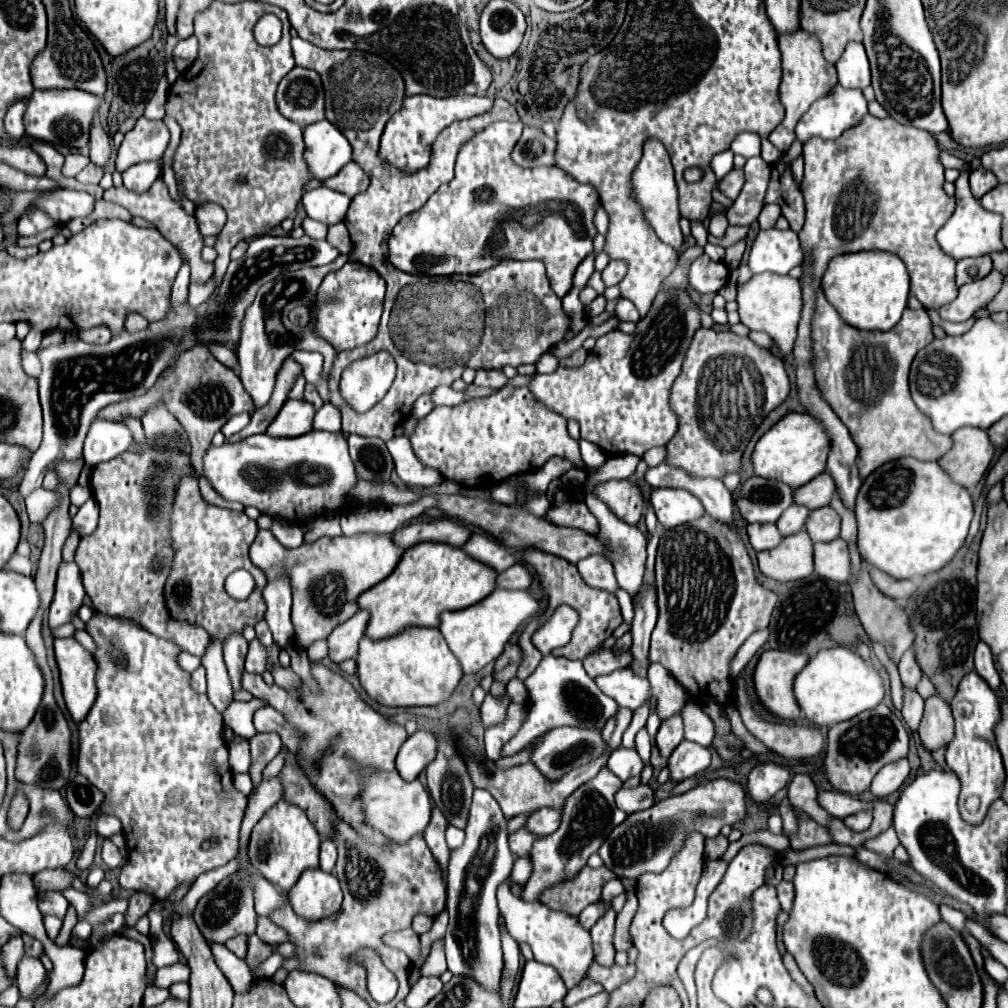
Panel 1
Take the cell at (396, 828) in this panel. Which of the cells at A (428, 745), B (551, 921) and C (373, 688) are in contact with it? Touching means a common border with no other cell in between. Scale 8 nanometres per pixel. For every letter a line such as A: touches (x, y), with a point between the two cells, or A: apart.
A: touches (404, 779)
B: apart
C: apart

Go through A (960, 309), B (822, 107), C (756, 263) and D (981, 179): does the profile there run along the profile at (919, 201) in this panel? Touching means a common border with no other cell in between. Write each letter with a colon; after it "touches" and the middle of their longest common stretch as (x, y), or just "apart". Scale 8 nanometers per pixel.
A: touches (950, 301)
B: touches (839, 135)
C: touches (800, 249)
D: apart

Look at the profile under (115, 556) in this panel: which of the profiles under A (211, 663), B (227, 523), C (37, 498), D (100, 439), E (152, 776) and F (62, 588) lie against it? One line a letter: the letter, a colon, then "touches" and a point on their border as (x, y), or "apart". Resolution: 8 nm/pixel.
A: touches (206, 649)
B: touches (170, 568)
C: apart
D: touches (110, 458)
E: touches (140, 627)
F: touches (81, 580)

